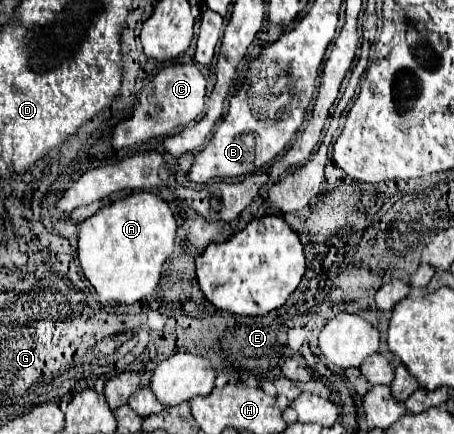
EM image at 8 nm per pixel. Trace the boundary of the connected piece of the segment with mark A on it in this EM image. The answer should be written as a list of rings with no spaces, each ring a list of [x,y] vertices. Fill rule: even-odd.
[[[131,193],[107,207],[101,207],[95,215],[79,223],[77,259],[85,279],[95,289],[101,305],[131,305],[151,295],[159,283],[163,263],[171,257],[175,247],[175,217],[169,205],[153,193]]]

